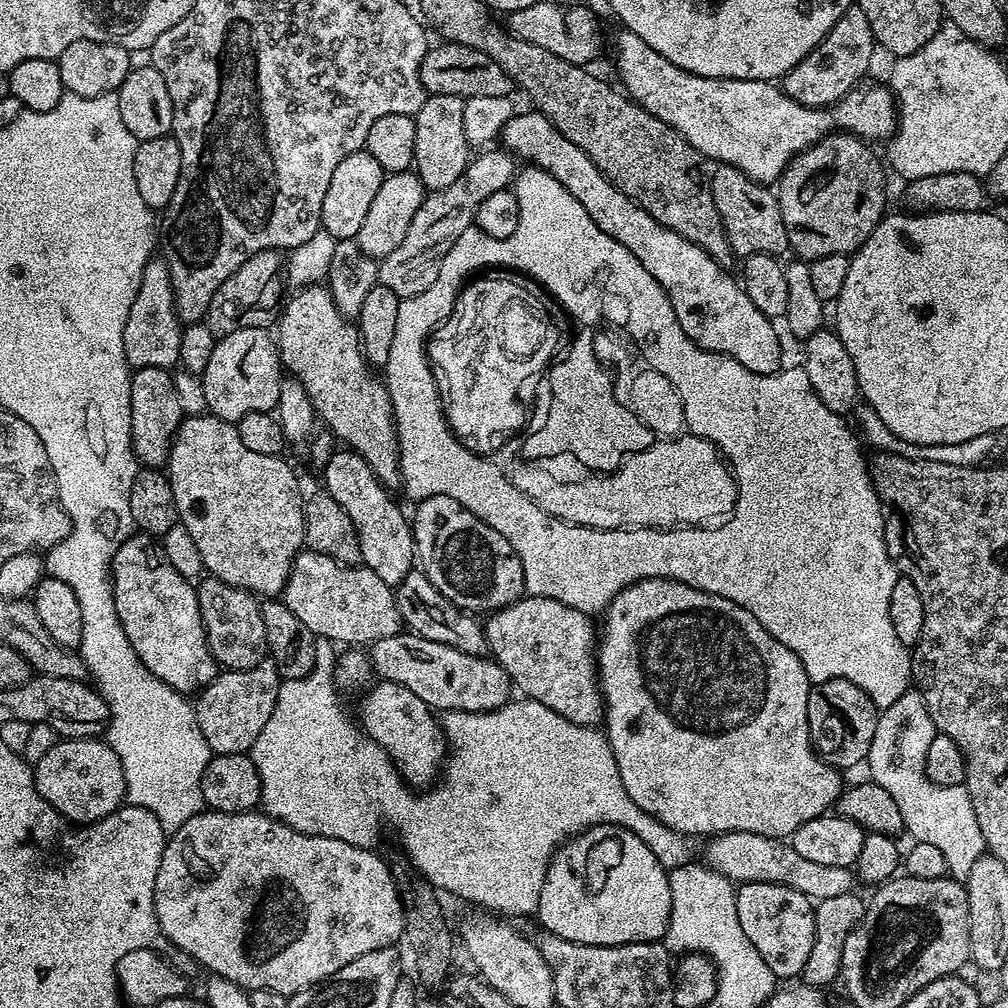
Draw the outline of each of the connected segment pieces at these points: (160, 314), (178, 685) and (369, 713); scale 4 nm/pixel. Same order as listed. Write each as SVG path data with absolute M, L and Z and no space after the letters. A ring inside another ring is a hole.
M153 258L142 270L142 282L134 306L130 306L130 314L126 314L126 330L122 330L122 346L129 369L175 369L180 364L181 331L182 322L176 314L170 272L163 259Z
M133 534L118 546L112 558L112 597L114 610L118 610L118 622L123 626L130 646L134 646L134 654L138 654L142 666L146 666L154 678L181 694L199 693L218 674L218 665L200 618L196 593L193 581L170 566L170 558L166 558L163 547L153 537Z
M389 680L373 683L361 696L364 697L360 700L358 724L364 735L386 750L404 777L405 784L416 790L431 785L440 776L446 759L445 736L441 731L441 721L434 715L433 709L422 702L418 694L406 690L406 686L398 686L398 682Z

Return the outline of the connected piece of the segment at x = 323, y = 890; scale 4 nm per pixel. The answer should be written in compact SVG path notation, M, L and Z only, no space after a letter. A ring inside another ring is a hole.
M201 810L197 816L187 820L178 831L167 837L162 862L158 866L158 878L154 882L156 921L160 923L163 939L172 940L174 947L181 948L188 956L193 956L198 963L208 968L209 973L229 979L238 987L251 990L253 993L265 988L268 992L277 992L281 998L287 998L304 988L315 989L338 970L342 970L342 966L354 962L354 958L362 958L362 954L370 954L375 948L393 947L397 943L395 940L399 941L403 937L404 907L400 901L397 877L392 877L392 872L384 865L383 858L375 856L374 853L372 848L350 846L350 842L342 842L338 838L302 834L260 810L250 812Z

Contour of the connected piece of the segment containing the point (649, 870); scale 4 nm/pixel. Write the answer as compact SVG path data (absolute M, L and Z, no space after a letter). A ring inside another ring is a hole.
M595 824L593 828L587 829L567 840L557 848L552 856L552 861L548 863L548 873L544 879L544 885L540 891L540 901L535 910L535 915L540 916L539 927L545 932L553 932L562 938L566 938L570 942L578 942L579 944L651 944L653 942L663 941L668 923L670 922L670 910L672 903L670 902L670 886L668 885L668 872L658 862L658 858L650 850L650 846L646 846L646 842L642 842L642 838L638 838L638 834L634 834L629 828L623 828L617 824Z

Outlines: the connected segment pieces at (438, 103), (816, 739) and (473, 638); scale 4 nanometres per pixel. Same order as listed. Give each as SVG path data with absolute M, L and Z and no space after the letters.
M454 94L425 95L422 110L414 117L414 171L428 192L446 190L466 170L470 149L462 126L464 100Z
M830 678L821 684L812 684L808 690L806 714L813 749L831 768L845 770L867 761L870 742L874 742L878 709L866 690L854 686L854 682L846 678Z
M414 568L408 572L406 578L395 587L394 591L400 619L409 631L422 638L429 638L432 642L453 646L462 653L475 656L484 656L487 653L487 644L481 623L471 613L446 599L421 570Z

